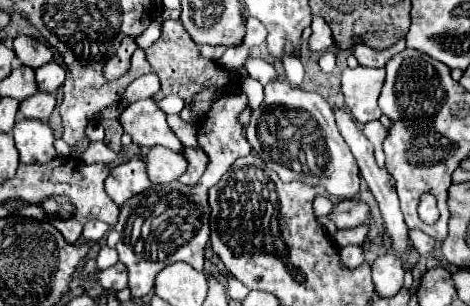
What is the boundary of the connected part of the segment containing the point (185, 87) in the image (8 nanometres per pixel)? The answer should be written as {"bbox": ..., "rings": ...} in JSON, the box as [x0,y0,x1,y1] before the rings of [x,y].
{"bbox":[143,20,229,104],"rings":[[[165,20],[163,22],[163,30],[157,42],[153,42],[147,50],[143,50],[147,56],[147,62],[151,64],[153,72],[159,76],[161,80],[161,90],[163,94],[177,94],[185,100],[185,104],[191,104],[191,98],[201,92],[205,86],[225,86],[229,82],[227,70],[223,66],[219,66],[213,60],[207,60],[199,54],[197,44],[191,40],[191,36],[187,34],[187,30],[183,28],[181,20]]]}

